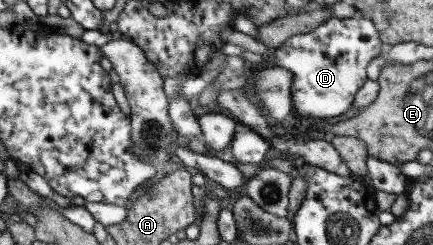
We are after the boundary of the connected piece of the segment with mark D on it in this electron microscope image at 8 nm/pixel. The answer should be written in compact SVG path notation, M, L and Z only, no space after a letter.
M357 16L349 19L330 17L322 25L314 27L312 31L292 35L284 43L280 43L278 47L274 48L272 67L280 66L292 72L292 85L290 85L292 111L309 120L324 120L325 118L338 117L351 109L356 91L367 79L365 69L370 60L380 53L380 49L382 47L378 31L370 19Z

